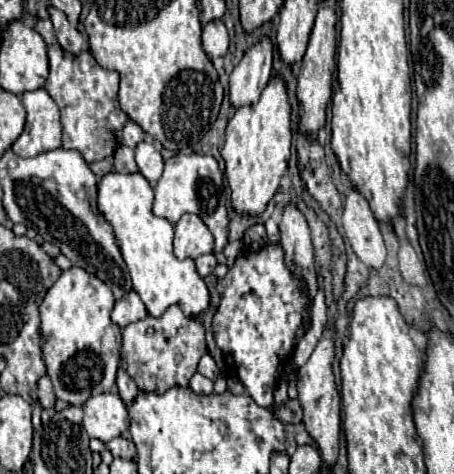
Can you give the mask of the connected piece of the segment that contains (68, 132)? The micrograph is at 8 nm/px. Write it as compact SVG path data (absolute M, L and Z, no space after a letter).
M36 19L34 29L42 35L48 45L50 75L46 79L46 91L54 97L62 115L62 147L76 149L82 157L92 163L100 161L106 155L112 155L120 145L122 127L126 123L126 113L118 105L118 73L102 69L90 51L80 55L64 53L54 37L54 27L50 19Z

